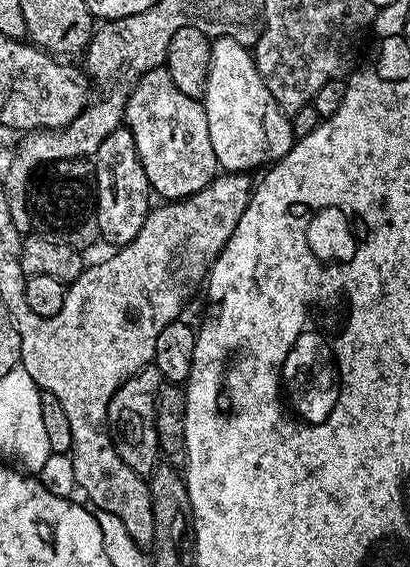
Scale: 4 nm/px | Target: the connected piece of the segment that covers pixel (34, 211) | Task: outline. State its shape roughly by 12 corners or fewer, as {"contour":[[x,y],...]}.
{"contour":[[84,158],[48,163],[28,191],[36,233],[96,243],[97,176]]}

